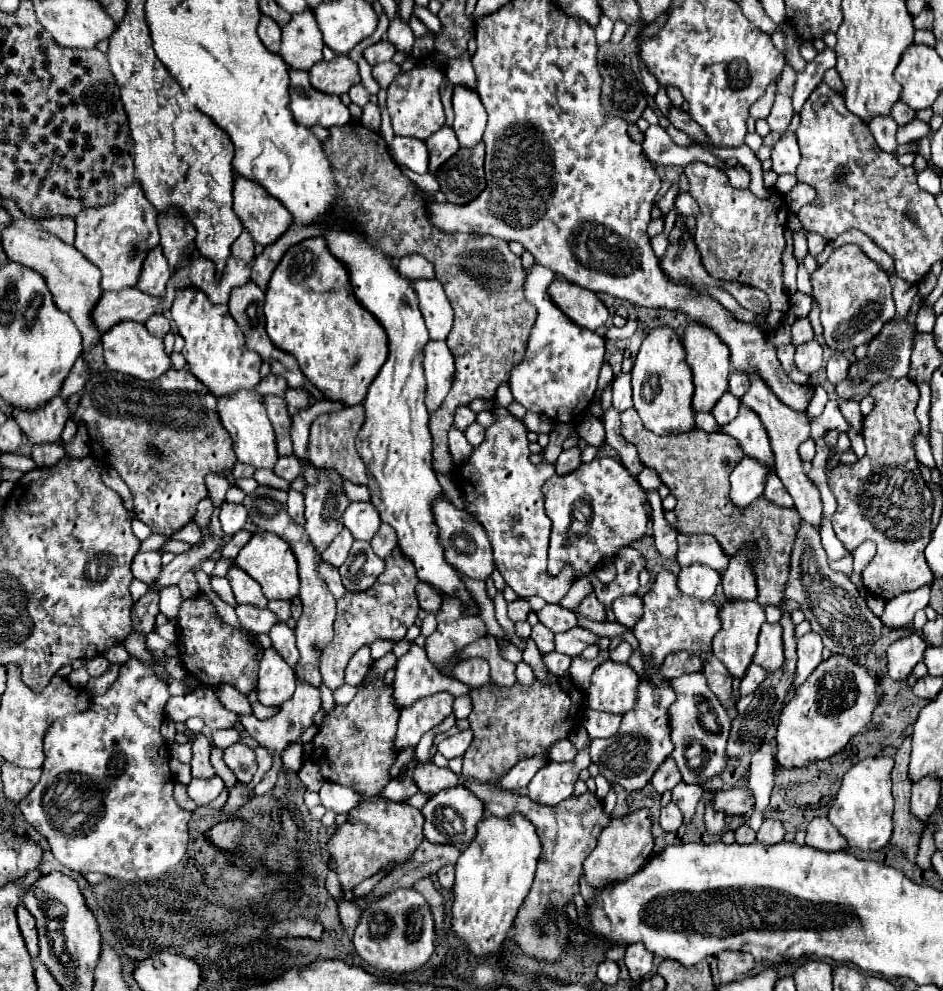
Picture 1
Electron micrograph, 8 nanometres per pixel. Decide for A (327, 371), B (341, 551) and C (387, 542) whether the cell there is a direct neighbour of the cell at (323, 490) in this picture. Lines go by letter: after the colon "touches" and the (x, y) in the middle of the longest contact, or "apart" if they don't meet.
A: apart
B: touches (332, 540)
C: apart

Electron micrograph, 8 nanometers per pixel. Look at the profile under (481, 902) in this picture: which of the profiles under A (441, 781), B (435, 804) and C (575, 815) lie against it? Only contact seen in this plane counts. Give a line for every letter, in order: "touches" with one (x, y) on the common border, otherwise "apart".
A: apart
B: touches (476, 831)
C: touches (538, 858)

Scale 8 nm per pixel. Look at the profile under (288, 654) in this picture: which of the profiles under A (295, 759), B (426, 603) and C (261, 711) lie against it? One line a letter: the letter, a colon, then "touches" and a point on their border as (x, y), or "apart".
A: apart
B: apart
C: apart

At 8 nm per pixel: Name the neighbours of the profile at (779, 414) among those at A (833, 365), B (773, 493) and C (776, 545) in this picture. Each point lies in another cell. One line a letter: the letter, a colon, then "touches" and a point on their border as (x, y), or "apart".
A: apart
B: touches (783, 487)
C: touches (797, 514)

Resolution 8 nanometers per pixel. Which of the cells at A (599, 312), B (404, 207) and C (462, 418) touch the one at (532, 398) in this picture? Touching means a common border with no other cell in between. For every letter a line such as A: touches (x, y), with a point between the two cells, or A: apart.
A: touches (562, 311)
B: touches (530, 328)
C: apart

